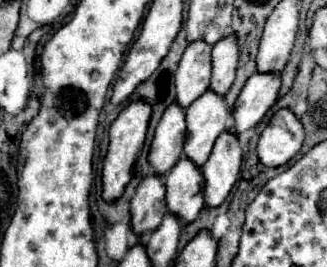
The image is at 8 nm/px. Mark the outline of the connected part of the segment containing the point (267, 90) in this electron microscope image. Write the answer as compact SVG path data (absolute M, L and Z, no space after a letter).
M253 73L235 101L231 111L233 123L227 131L231 131L231 135L239 135L247 129L253 129L275 103L279 87L281 77L277 73Z

